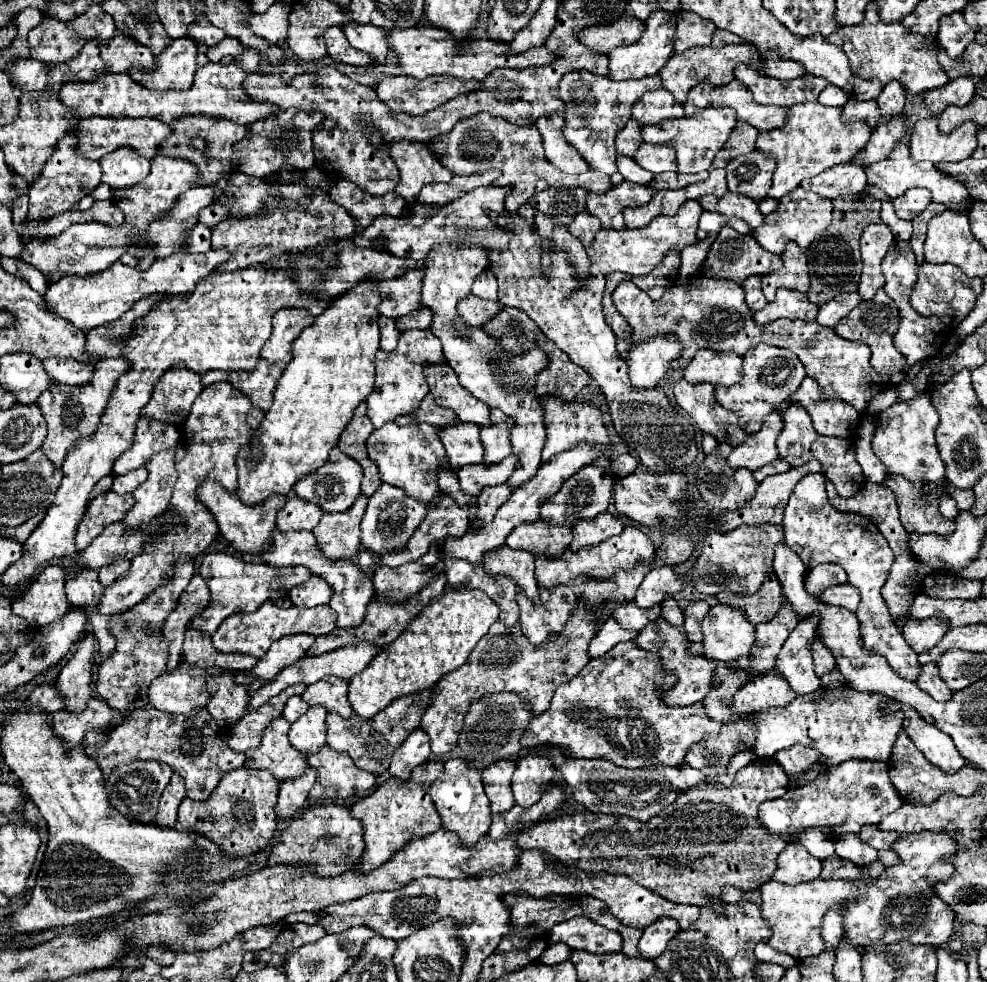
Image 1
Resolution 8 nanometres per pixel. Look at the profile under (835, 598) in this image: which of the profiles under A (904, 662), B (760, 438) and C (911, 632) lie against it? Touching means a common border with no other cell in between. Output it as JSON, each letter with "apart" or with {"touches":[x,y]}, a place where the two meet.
{"A":{"touches":[859,595]},"B":"apart","C":"apart"}

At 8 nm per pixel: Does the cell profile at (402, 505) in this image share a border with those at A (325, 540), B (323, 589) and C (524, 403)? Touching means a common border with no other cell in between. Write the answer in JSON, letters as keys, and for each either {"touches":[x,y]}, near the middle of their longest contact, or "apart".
{"A":{"touches":[360,523]},"B":"apart","C":"apart"}

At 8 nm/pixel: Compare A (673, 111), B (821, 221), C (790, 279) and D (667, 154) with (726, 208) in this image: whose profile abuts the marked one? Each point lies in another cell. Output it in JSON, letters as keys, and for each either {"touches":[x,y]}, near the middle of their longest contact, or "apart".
{"A":"apart","B":{"touches":[759,224]},"C":"apart","D":"apart"}

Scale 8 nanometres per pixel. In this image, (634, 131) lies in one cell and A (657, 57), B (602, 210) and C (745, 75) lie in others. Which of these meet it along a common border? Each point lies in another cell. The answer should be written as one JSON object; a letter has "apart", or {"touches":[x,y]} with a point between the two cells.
{"A":"apart","B":"apart","C":"apart"}

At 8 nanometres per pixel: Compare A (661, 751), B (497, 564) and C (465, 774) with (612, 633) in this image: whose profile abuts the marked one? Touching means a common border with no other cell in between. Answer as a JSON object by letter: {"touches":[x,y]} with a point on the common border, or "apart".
{"A":{"touches":[612,647]},"B":"apart","C":"apart"}

